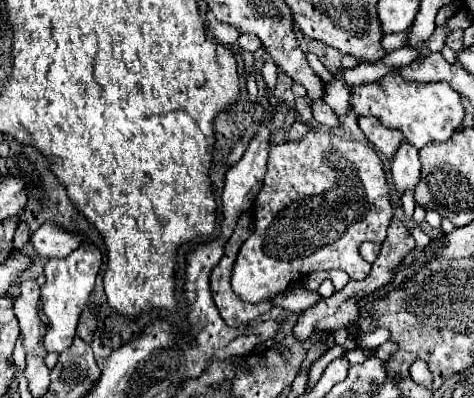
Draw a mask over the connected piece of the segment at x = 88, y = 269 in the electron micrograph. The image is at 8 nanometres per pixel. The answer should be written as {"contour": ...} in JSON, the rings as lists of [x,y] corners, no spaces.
{"contour":[[[82,244],[66,258],[52,258],[46,264],[46,284],[42,286],[42,312],[48,316],[46,336],[42,340],[46,352],[64,352],[70,348],[72,338],[76,334],[76,324],[82,308],[86,306],[90,292],[94,290],[94,282],[102,264],[102,254],[92,244]]]}

